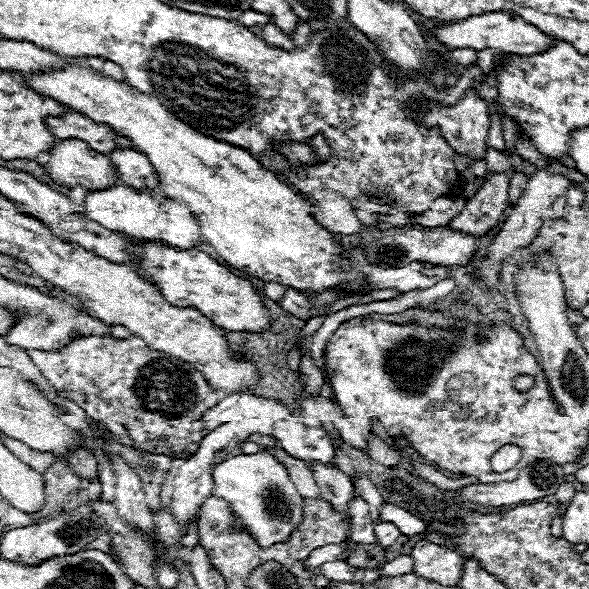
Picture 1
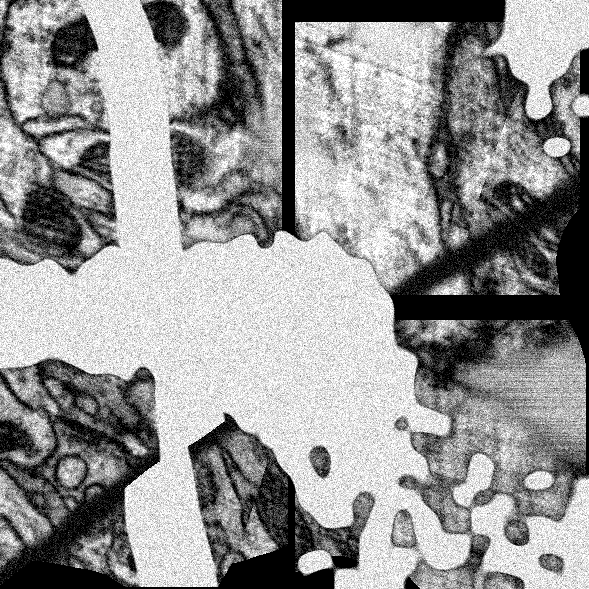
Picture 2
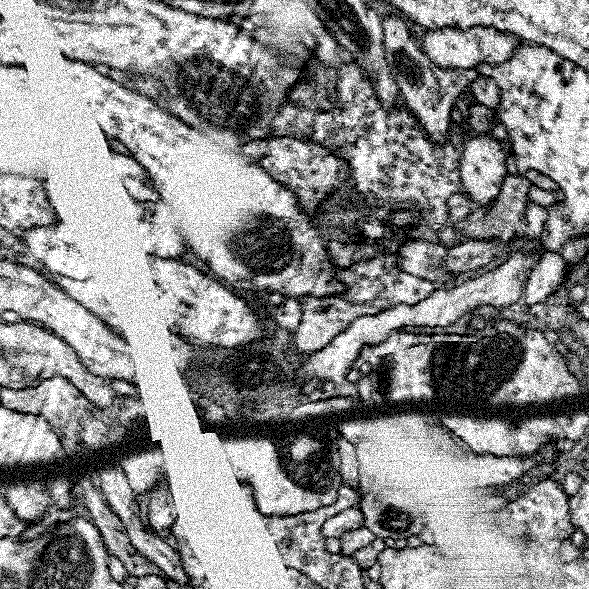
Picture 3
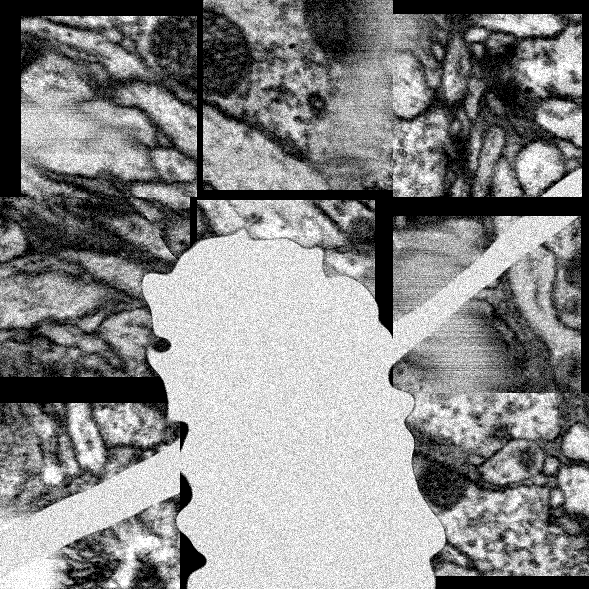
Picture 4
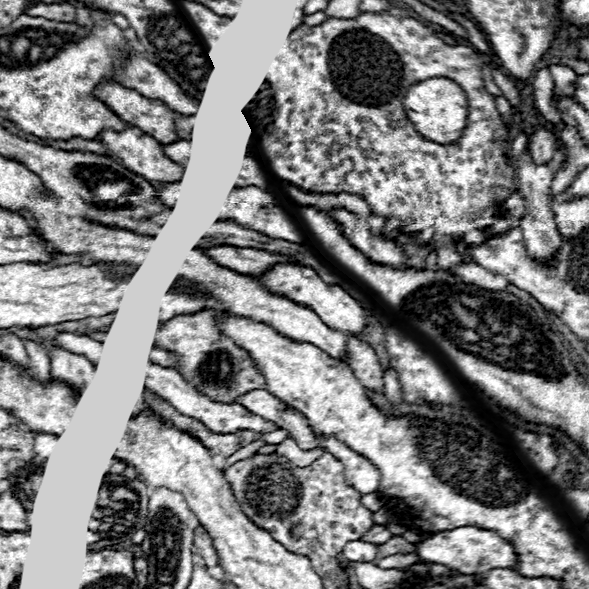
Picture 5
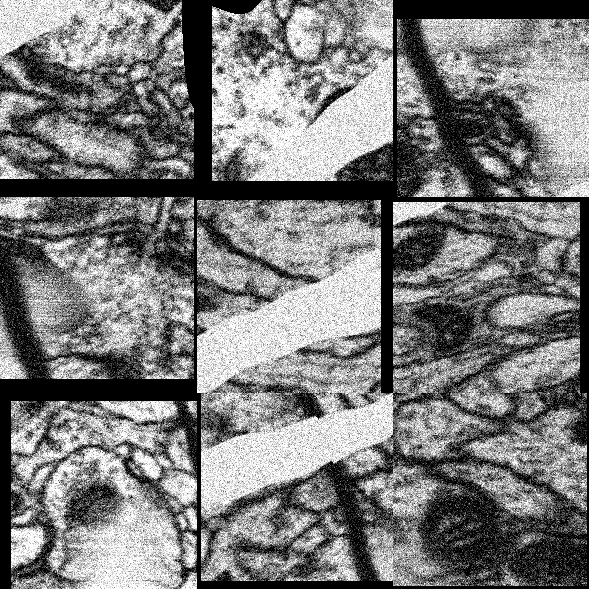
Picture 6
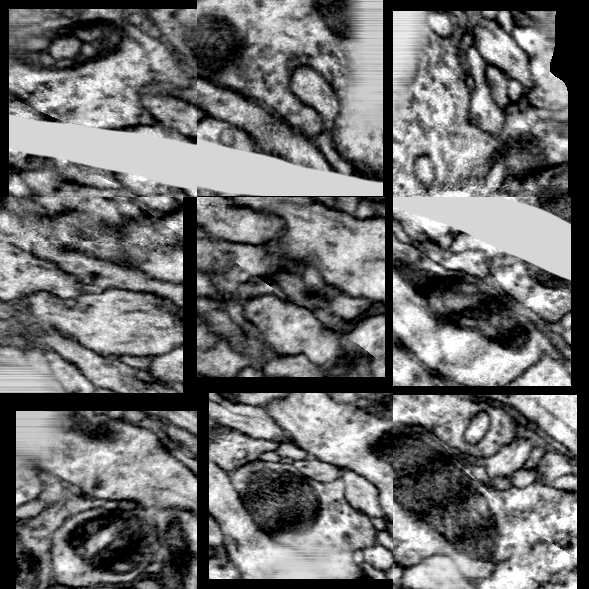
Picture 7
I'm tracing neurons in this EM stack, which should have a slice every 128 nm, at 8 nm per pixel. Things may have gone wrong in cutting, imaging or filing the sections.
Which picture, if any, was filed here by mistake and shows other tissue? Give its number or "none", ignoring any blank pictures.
2

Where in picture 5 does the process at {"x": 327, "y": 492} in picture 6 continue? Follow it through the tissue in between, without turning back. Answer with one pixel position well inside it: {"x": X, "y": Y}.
{"x": 224, "y": 372}

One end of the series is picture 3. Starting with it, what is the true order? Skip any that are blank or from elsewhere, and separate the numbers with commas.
3, 1, 4, 5, 7, 6

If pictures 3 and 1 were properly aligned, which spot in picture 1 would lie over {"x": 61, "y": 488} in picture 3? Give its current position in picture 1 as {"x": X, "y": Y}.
{"x": 74, "y": 525}

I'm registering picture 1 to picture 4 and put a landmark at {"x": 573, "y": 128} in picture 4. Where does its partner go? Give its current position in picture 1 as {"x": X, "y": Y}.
{"x": 588, "y": 142}

